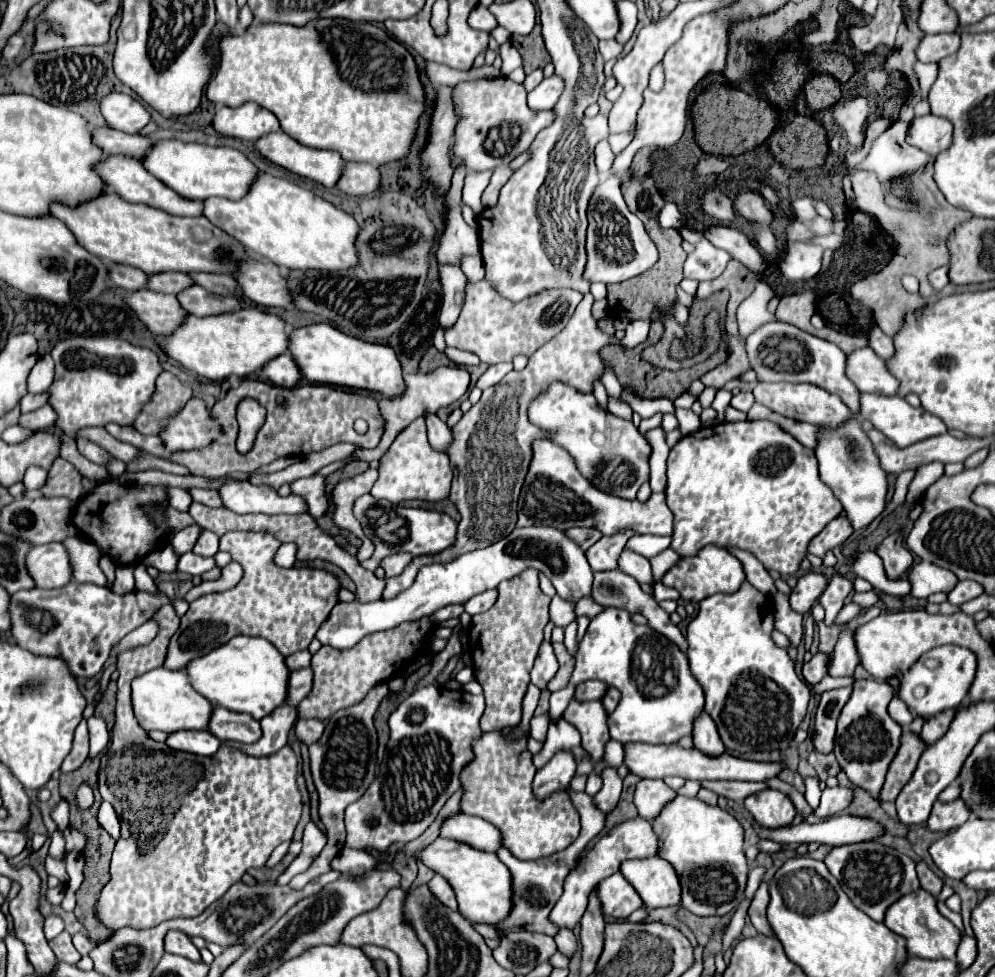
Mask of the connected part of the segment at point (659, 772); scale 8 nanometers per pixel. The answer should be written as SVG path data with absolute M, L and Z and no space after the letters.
M623 744L625 758L623 764L627 770L639 778L665 778L665 776L681 776L685 780L747 780L747 782L763 782L767 778L777 776L783 766L781 764L765 764L765 762L751 762L751 760L741 760L731 754L721 754L717 758L705 756L697 748L693 750L683 750L679 744L659 744L659 746L649 746L649 744Z

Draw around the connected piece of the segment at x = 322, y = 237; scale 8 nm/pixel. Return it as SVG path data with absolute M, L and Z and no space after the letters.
M261 172L241 200L209 198L203 202L203 216L229 232L247 252L259 254L283 268L299 270L343 270L357 264L355 238L359 226L353 216L335 208L289 180Z

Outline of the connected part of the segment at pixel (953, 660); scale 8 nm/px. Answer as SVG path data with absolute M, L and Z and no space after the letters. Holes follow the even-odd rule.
M941 646L941 648L931 648L929 652L925 652L925 656L921 656L921 660L917 660L917 664L913 664L913 668L903 676L903 684L899 688L899 696L903 698L903 702L913 708L919 716L923 718L933 718L935 714L949 710L949 708L957 708L965 698L967 692L971 688L971 682L975 678L975 668L977 668L977 656L975 652L971 652L969 648L961 648L961 646ZM917 686L925 686L925 694L921 698L917 698L913 694L913 690Z

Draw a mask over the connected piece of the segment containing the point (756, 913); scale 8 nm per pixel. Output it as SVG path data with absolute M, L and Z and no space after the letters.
M761 882L753 900L751 900L751 906L749 906L749 918L753 922L753 926L757 928L757 932L761 934L767 934L767 936L773 936L771 934L771 928L767 924L767 918L765 918L765 910L767 910L767 904L769 904L769 892L767 892L767 882Z

